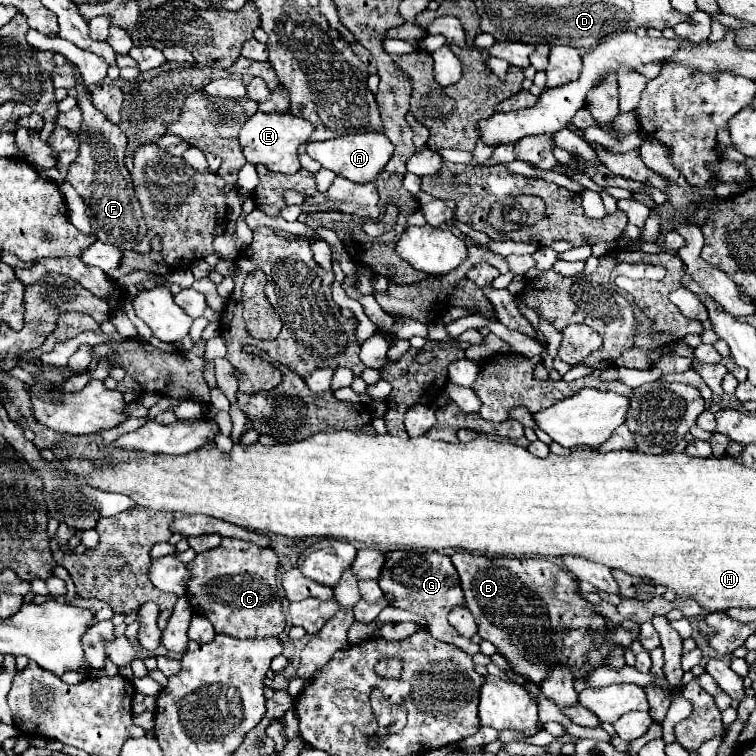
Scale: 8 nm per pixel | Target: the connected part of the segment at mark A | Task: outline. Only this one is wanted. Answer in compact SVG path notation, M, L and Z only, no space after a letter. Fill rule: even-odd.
M355 133L339 139L329 139L323 143L307 143L305 151L309 157L321 163L321 167L333 171L339 177L345 177L353 183L369 183L385 169L387 161L393 155L393 143L385 137L385 133Z

